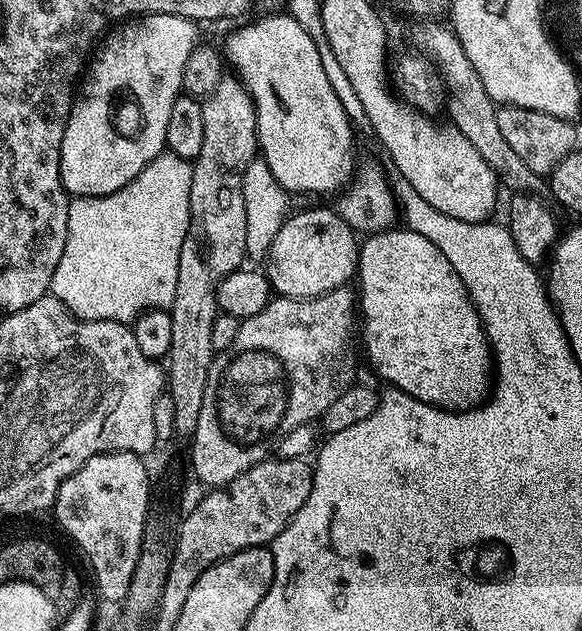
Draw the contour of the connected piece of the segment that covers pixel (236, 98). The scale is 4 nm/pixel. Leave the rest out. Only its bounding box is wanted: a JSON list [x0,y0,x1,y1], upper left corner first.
[168,77,260,438]

